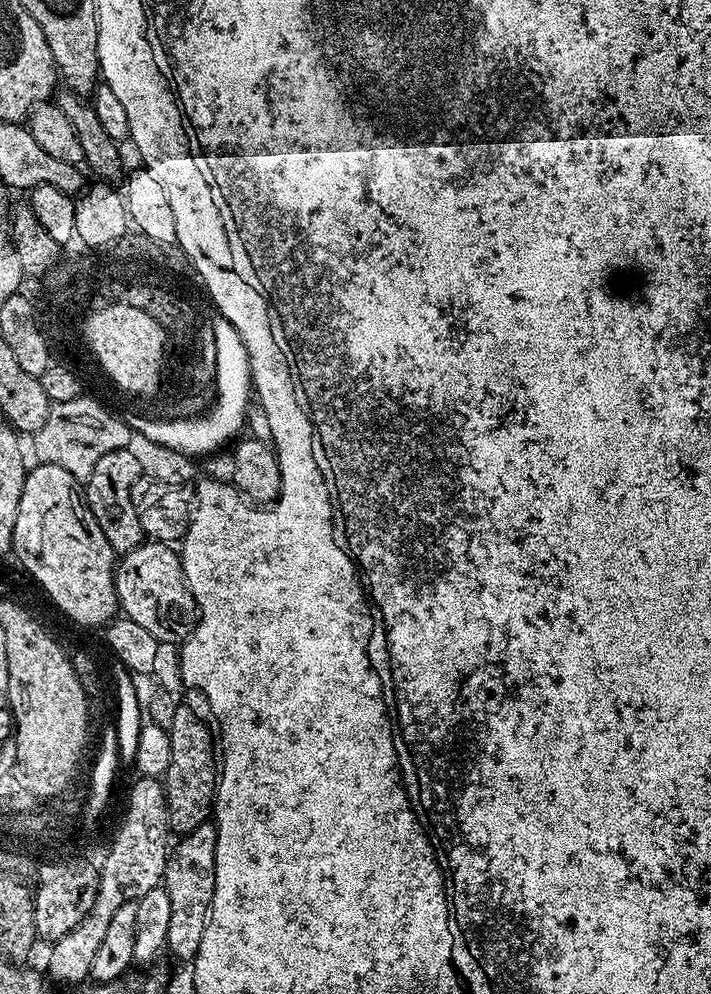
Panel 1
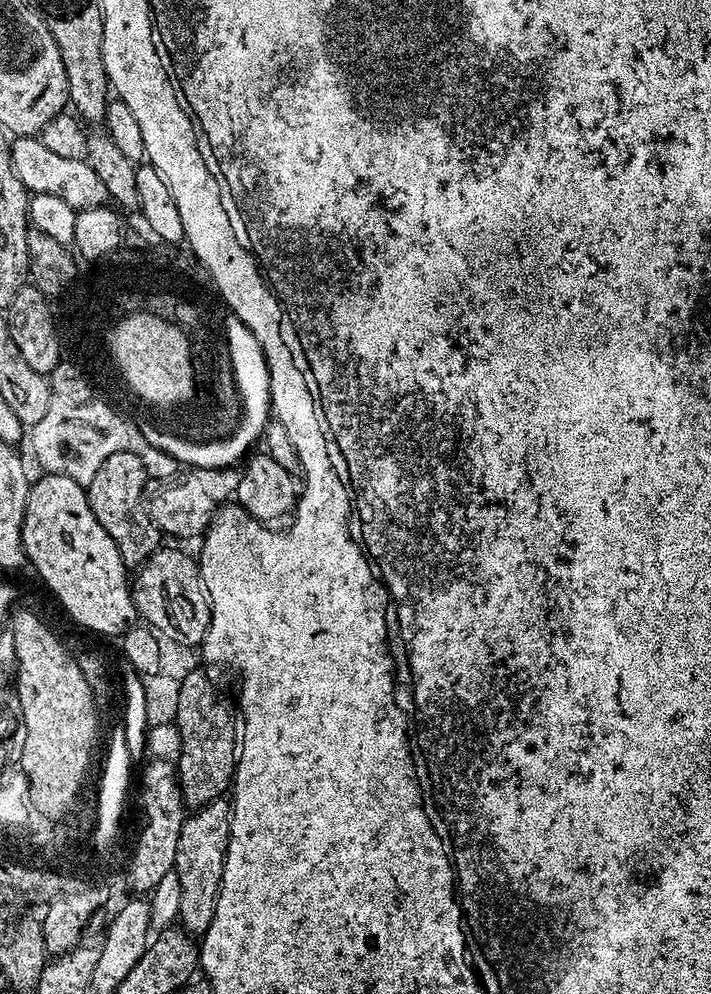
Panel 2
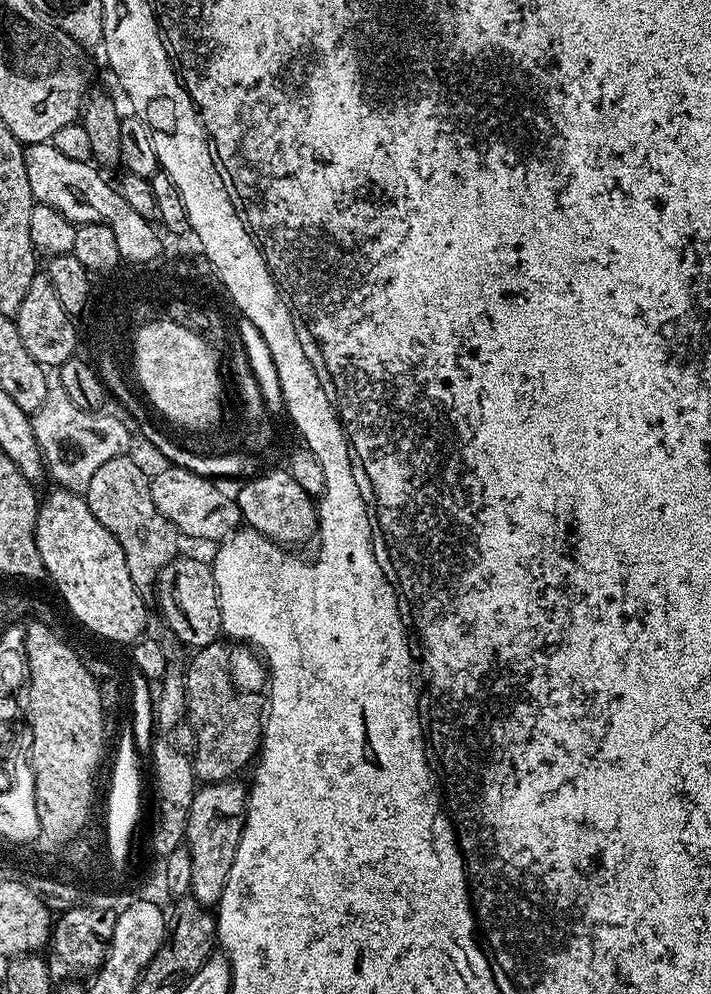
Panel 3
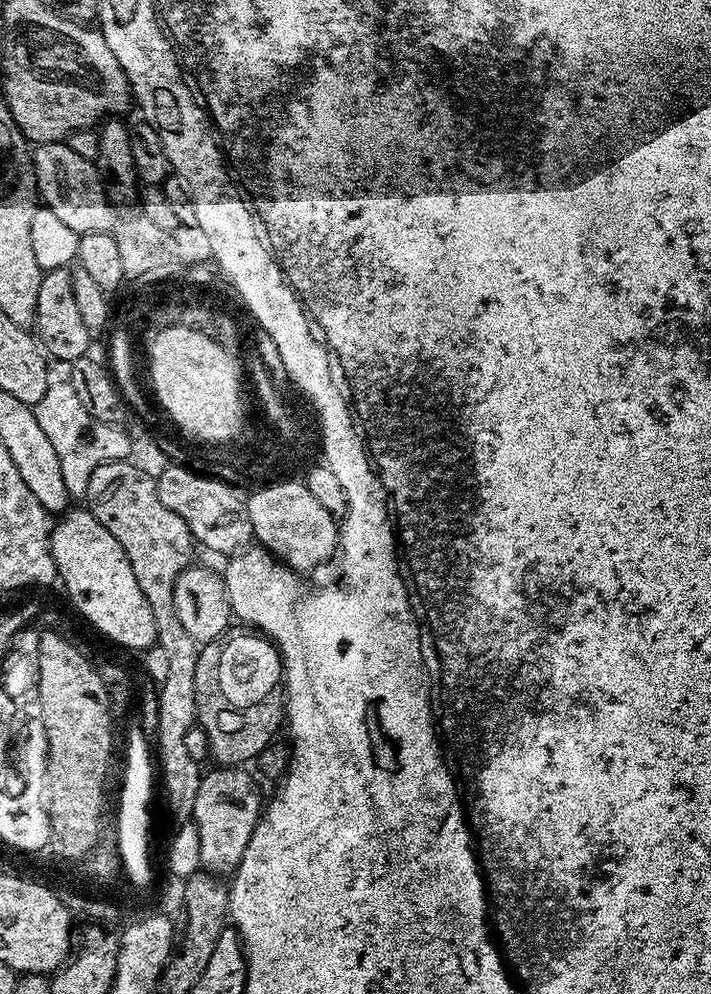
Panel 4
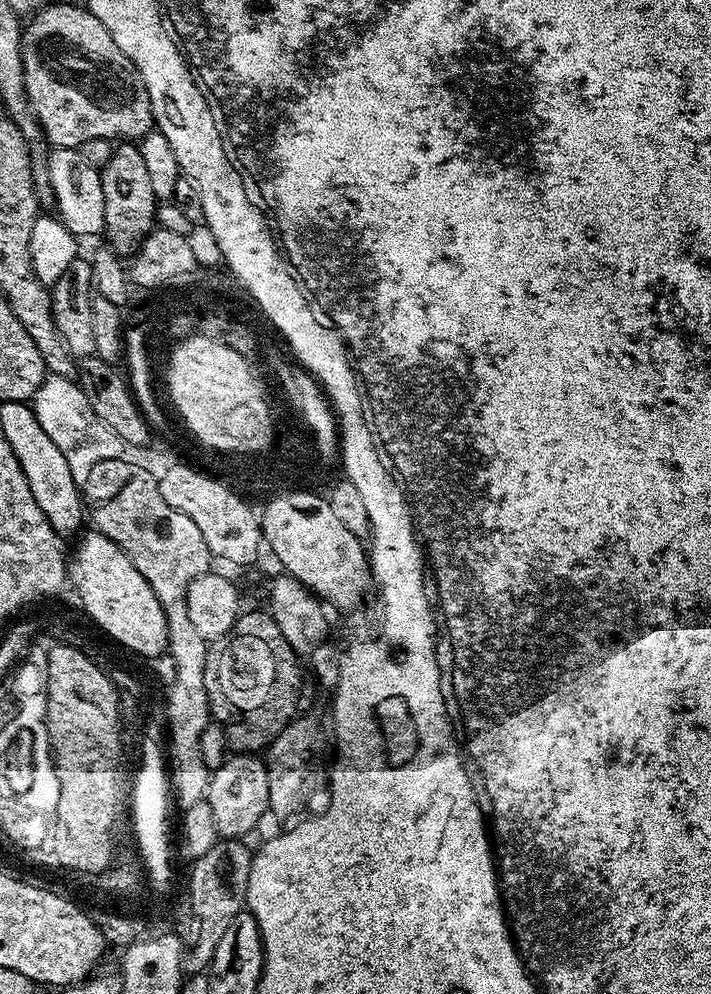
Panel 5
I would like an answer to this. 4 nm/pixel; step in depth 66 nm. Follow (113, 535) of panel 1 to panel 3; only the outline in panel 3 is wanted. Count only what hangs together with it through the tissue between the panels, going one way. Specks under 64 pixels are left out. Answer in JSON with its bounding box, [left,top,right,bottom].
[86,455,178,590]

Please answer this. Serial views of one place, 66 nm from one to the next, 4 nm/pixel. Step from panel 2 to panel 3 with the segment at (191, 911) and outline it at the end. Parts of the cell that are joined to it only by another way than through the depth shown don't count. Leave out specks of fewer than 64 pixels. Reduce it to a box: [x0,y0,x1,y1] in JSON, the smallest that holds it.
[186,778,248,906]

